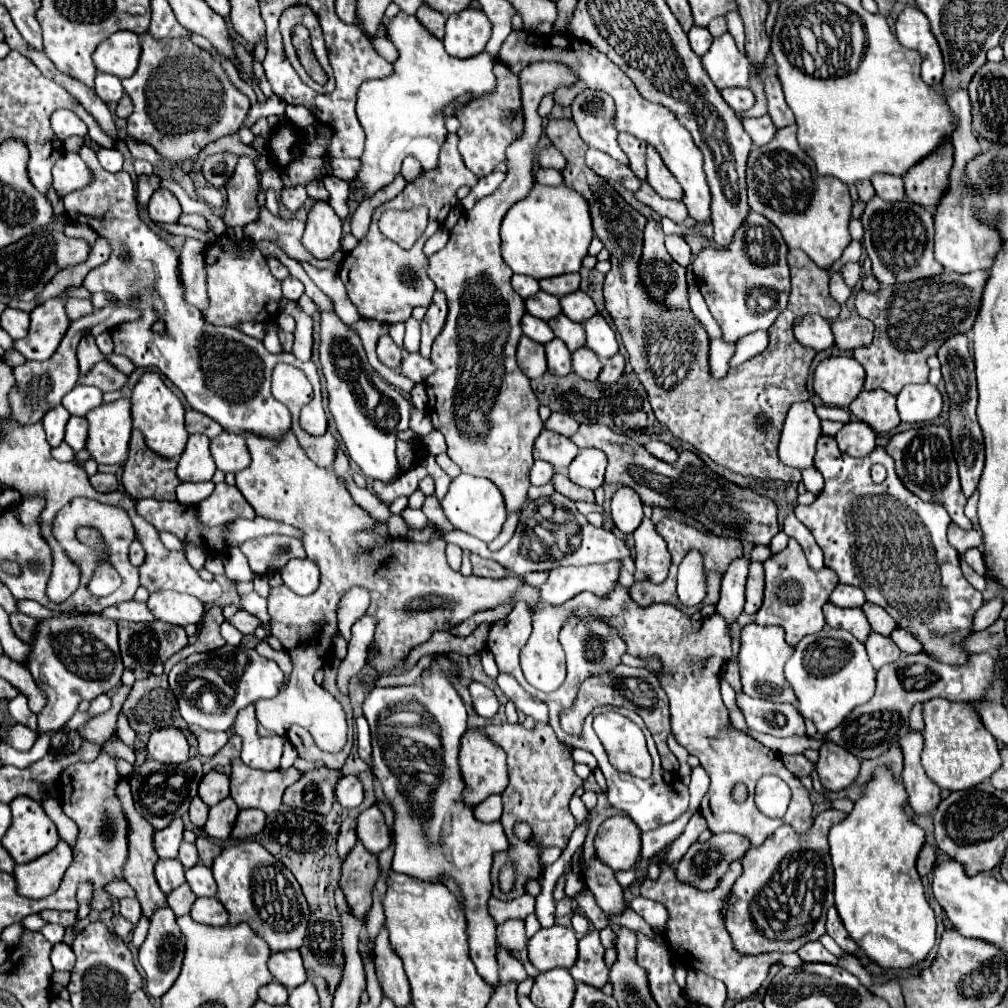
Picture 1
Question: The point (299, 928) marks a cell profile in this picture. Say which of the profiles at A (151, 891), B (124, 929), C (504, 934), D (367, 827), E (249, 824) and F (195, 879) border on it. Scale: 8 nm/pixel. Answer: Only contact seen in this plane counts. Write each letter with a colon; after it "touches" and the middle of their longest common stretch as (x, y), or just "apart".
A: apart
B: apart
C: apart
D: apart
E: touches (247, 838)
F: touches (214, 880)

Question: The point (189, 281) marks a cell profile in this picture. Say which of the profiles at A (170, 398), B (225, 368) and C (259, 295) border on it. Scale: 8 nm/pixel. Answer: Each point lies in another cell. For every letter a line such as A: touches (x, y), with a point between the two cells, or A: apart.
A: apart
B: touches (182, 287)
C: touches (205, 278)

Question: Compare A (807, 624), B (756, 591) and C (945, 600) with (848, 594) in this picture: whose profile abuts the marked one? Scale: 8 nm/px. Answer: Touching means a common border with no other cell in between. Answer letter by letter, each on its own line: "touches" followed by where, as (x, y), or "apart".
A: touches (832, 591)
B: apart
C: touches (857, 587)

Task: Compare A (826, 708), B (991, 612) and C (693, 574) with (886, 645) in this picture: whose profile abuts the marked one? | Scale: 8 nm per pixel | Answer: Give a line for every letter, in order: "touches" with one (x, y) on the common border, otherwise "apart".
A: touches (869, 658)
B: apart
C: apart

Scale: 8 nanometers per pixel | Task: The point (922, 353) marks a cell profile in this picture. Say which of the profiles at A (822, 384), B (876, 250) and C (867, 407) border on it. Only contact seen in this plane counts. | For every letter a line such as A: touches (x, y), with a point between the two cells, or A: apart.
A: touches (863, 369)
B: touches (912, 281)
C: touches (881, 389)

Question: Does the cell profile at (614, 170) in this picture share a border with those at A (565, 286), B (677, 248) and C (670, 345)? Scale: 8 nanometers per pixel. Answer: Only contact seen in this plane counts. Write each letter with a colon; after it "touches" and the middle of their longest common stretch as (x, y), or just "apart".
A: apart
B: apart
C: touches (595, 171)

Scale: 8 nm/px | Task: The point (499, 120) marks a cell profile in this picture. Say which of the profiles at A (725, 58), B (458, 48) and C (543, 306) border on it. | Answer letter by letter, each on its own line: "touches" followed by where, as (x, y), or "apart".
A: apart
B: apart
C: apart

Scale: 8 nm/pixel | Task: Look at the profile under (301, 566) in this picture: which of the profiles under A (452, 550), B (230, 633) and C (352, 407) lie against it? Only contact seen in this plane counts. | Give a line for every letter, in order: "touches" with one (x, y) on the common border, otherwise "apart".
A: apart
B: apart
C: apart

